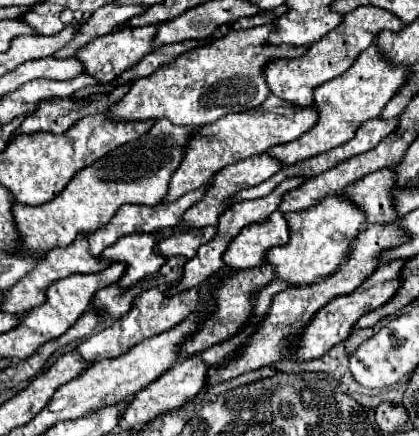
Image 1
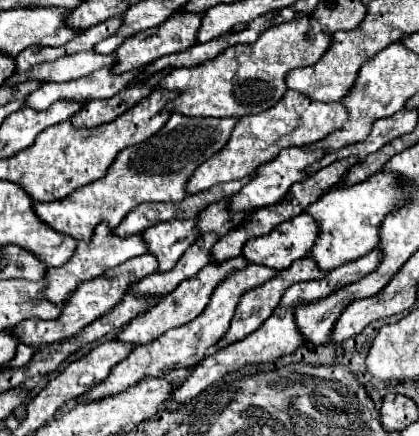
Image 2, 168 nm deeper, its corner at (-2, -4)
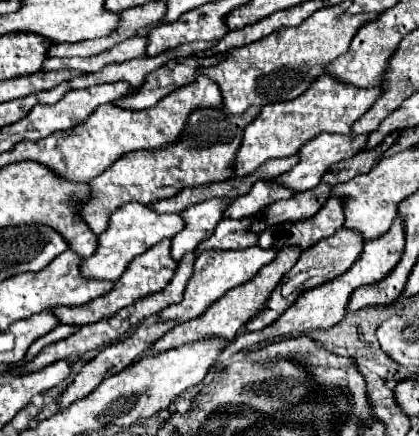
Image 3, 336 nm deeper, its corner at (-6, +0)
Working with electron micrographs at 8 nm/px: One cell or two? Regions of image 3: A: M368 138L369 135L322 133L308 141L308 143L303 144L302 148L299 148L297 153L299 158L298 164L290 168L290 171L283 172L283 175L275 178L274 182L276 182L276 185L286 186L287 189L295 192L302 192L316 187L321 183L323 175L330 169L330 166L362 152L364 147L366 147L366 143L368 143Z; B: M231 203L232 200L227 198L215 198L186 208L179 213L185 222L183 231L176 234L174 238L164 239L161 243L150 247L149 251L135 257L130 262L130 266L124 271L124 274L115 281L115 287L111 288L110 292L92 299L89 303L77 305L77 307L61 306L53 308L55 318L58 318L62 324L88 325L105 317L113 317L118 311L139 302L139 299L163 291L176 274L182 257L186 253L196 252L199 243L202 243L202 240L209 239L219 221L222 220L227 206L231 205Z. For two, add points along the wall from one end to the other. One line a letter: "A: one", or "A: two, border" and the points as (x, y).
A: one
B: two, border (171, 238), (170, 254), (178, 261)

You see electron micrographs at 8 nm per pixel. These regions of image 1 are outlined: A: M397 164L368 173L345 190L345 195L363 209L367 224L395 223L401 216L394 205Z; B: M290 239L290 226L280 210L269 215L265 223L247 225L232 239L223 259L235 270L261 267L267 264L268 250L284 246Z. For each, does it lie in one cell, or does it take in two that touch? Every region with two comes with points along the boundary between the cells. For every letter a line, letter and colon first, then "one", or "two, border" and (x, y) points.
A: one
B: one

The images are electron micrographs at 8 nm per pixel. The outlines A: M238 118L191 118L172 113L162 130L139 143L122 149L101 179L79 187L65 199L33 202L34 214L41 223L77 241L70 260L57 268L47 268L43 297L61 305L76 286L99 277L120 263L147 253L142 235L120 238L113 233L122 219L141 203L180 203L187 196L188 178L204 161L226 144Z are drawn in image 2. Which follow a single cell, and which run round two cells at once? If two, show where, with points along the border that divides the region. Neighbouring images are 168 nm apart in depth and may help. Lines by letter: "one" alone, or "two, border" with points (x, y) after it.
A: two, border (112, 230), (102, 221), (93, 230), (90, 238), (77, 242)

